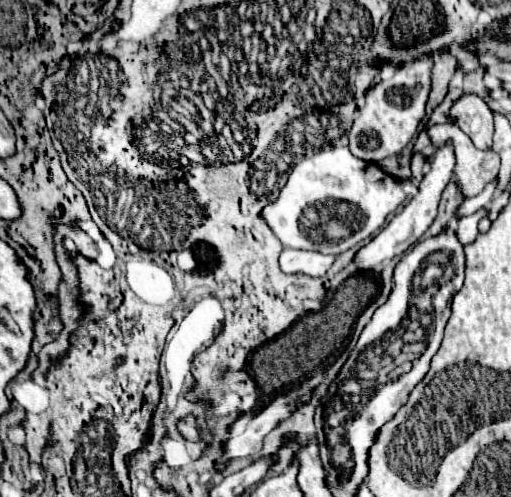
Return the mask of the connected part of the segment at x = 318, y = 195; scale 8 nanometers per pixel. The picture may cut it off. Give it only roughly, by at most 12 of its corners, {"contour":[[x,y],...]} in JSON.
{"contour":[[348,146],[292,166],[262,218],[286,248],[342,254],[404,180]]}

